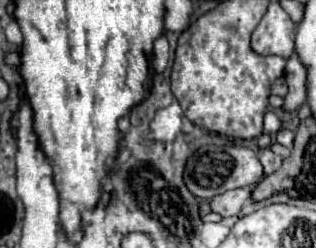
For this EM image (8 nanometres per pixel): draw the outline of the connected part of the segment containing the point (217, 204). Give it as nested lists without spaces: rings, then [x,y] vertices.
[[[236,188],[236,190],[228,190],[224,194],[218,194],[210,200],[210,210],[220,214],[220,216],[236,216],[244,202],[250,198],[252,188]]]

